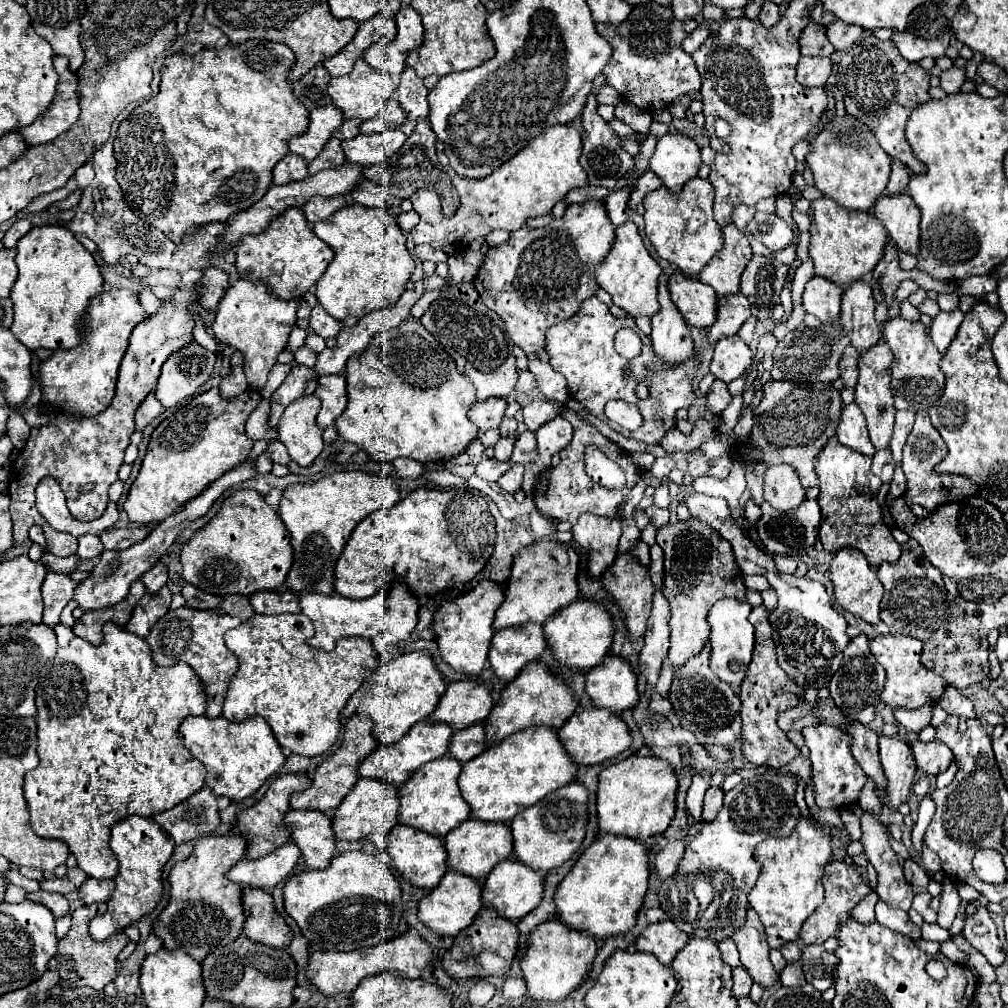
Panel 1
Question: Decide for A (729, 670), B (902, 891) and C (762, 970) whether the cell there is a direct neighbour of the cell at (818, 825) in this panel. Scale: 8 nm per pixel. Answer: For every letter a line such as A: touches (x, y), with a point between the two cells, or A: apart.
A: apart
B: apart
C: touches (762, 925)

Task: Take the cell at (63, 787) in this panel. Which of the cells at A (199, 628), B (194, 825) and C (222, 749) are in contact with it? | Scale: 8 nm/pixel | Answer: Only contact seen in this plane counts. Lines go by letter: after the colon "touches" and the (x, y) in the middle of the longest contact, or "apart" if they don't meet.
A: touches (174, 664)
B: touches (178, 802)
C: touches (188, 748)

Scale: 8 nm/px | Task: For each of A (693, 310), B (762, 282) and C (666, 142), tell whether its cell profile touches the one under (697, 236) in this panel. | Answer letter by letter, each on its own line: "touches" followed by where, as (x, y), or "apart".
A: touches (686, 275)
B: apart
C: touches (681, 189)

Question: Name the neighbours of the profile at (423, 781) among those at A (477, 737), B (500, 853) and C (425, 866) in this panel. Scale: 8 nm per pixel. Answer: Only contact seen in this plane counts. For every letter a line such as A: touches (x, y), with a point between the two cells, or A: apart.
A: touches (453, 758)
B: touches (456, 827)
C: touches (420, 830)

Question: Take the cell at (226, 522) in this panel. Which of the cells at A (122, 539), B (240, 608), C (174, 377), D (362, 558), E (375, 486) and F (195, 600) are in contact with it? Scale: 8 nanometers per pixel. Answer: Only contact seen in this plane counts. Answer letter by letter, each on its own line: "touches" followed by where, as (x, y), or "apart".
A: apart
B: touches (236, 593)
C: apart
D: apart
E: touches (290, 543)
F: touches (204, 590)

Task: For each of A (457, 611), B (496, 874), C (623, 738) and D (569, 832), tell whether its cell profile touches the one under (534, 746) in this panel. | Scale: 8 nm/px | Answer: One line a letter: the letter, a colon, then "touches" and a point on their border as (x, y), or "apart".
A: apart
B: apart
C: touches (564, 750)
D: touches (539, 801)

